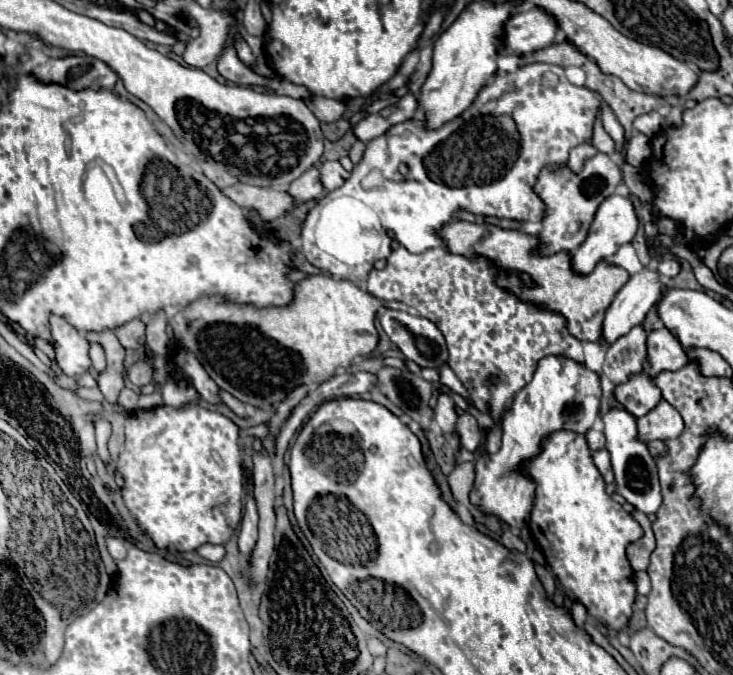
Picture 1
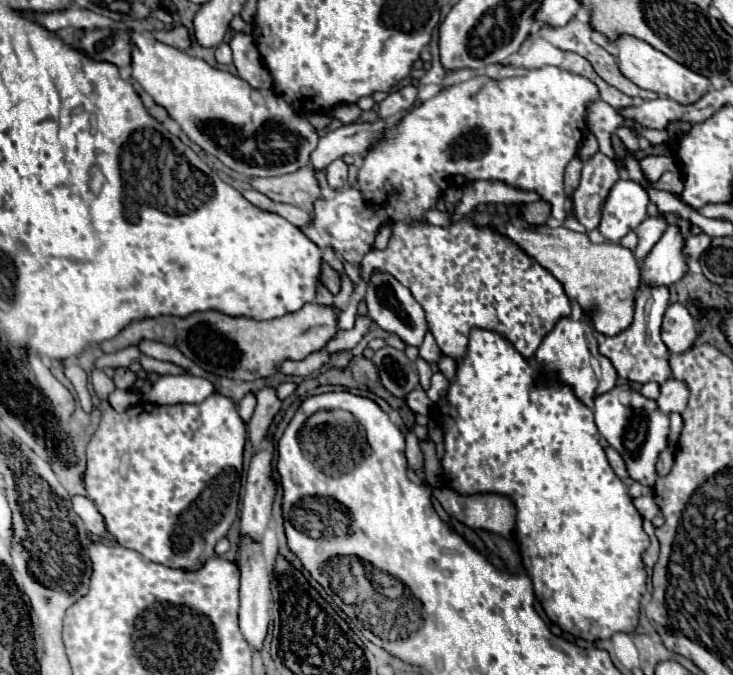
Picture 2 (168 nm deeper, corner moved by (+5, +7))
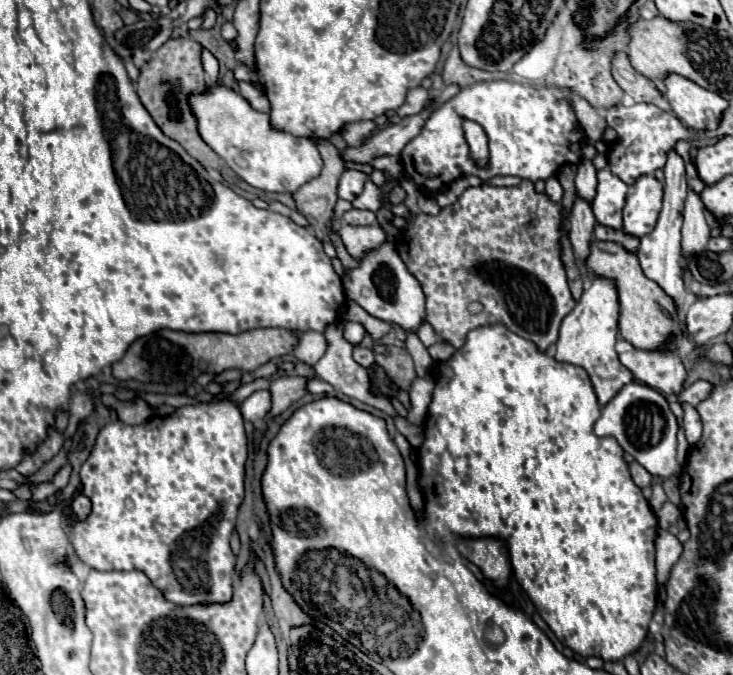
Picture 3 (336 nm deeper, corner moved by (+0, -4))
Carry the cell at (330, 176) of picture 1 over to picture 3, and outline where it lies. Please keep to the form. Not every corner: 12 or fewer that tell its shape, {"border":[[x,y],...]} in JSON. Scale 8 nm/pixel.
{"border":[[346,170],[340,178],[338,196],[352,202],[368,174]]}

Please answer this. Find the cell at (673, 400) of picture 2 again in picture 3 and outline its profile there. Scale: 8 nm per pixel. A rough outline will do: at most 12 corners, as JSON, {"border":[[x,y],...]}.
{"border":[[698,380],[680,392],[680,402],[696,406],[714,384]]}

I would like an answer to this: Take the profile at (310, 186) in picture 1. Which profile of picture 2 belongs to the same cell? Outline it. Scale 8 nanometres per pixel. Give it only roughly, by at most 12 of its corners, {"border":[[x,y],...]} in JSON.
{"border":[[385,121],[351,123],[325,133],[311,153],[315,171],[343,155],[363,157]]}

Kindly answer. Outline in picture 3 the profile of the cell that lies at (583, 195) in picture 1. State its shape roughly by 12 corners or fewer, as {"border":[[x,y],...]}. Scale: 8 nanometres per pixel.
{"border":[[608,168],[600,170],[592,202],[602,226],[622,228],[628,196],[624,184]]}

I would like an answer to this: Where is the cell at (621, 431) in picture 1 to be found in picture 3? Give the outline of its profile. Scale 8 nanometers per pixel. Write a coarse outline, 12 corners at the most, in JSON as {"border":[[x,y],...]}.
{"border":[[632,380],[602,408],[614,436],[654,476],[680,472],[678,420]]}

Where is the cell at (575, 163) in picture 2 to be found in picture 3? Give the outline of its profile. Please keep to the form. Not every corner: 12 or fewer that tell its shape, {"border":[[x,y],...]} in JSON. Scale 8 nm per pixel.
{"border":[[576,198],[570,212],[570,244],[580,266],[590,256],[594,212]]}

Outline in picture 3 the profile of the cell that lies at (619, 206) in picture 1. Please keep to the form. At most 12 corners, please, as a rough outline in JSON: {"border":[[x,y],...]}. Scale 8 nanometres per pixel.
{"border":[[640,176],[624,206],[624,232],[642,238],[662,208],[662,182]]}

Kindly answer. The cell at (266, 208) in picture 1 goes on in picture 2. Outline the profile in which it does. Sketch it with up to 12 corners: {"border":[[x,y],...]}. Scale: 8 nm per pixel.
{"border":[[311,165],[289,175],[253,177],[271,201],[311,211],[321,197]]}

